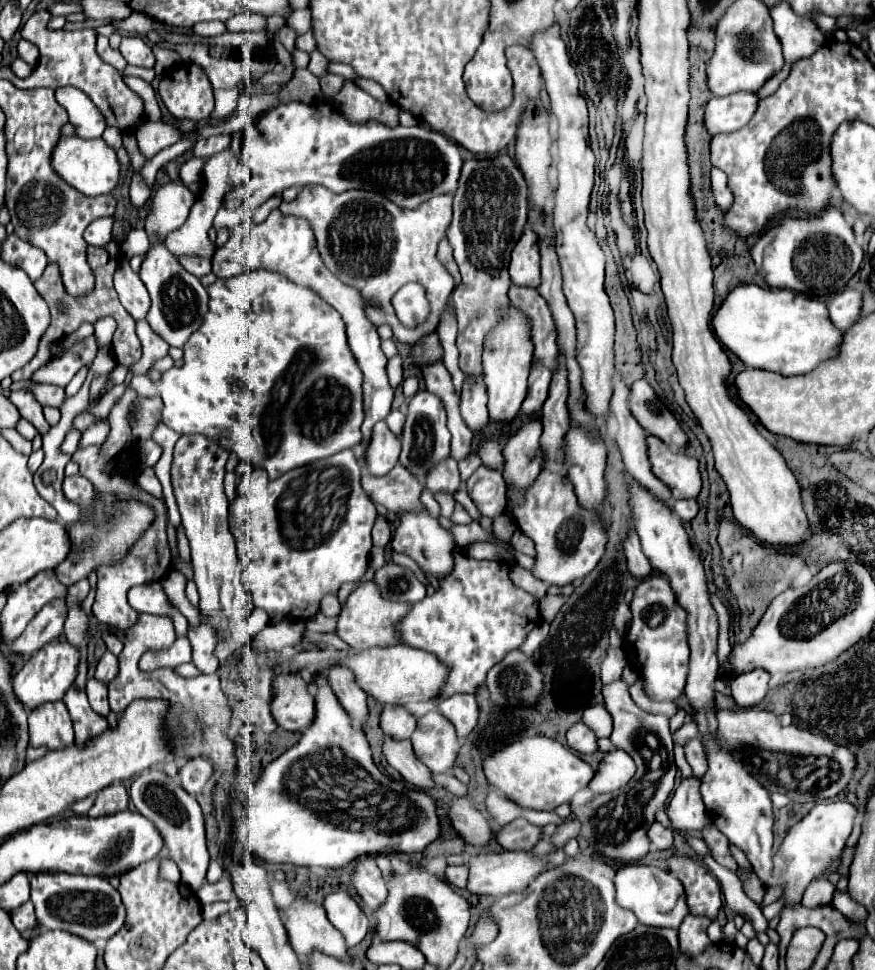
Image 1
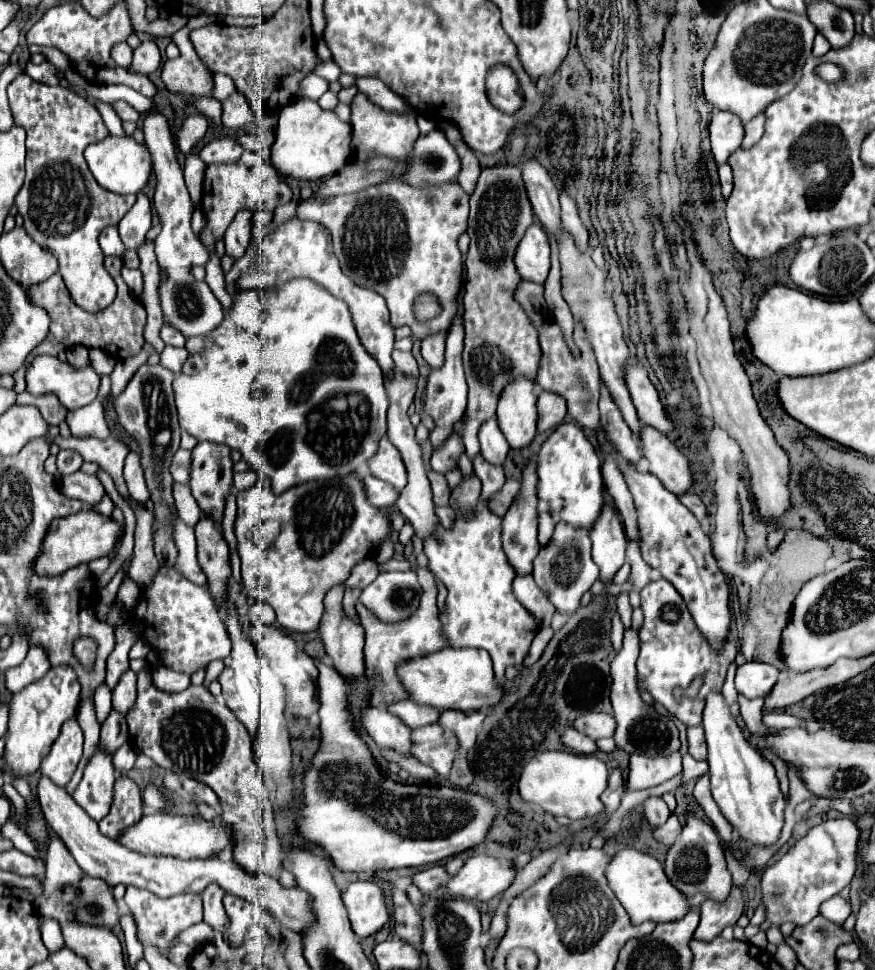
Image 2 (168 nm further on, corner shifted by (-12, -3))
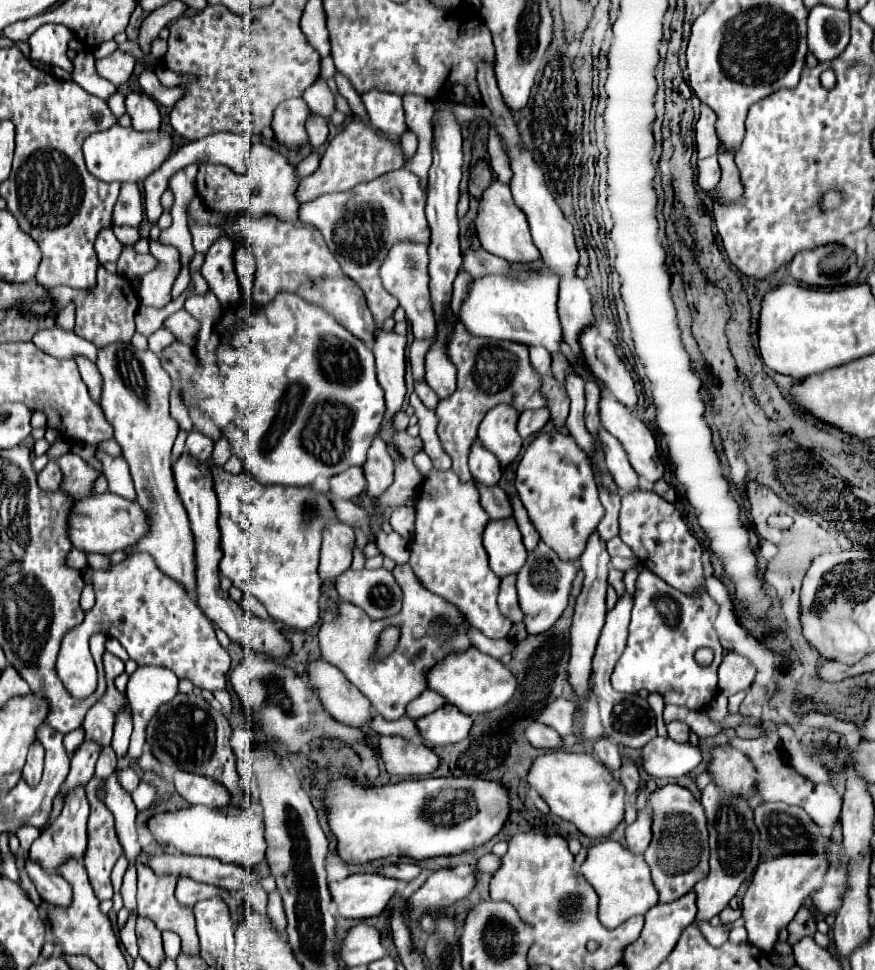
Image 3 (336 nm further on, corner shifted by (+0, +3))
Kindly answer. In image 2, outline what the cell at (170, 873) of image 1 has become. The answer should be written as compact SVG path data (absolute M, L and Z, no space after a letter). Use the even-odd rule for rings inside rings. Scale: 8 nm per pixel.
M41 778L37 786L37 796L43 808L43 814L49 822L49 826L61 836L69 852L73 854L75 862L81 866L81 870L87 876L97 876L109 882L111 886L117 884L133 884L137 888L145 888L161 898L169 898L183 892L195 892L201 894L207 884L215 882L219 884L227 894L241 896L249 902L259 904L263 910L271 912L273 918L279 920L283 928L289 928L297 934L305 934L305 930L313 924L313 906L311 896L301 888L285 888L271 876L251 876L243 872L233 860L219 860L219 858L193 858L193 860L181 860L173 856L141 856L137 852L129 852L127 848L121 848L115 840L103 836L97 828L95 820L89 820L85 812L79 808L79 804L71 798L71 794L51 782L49 778Z

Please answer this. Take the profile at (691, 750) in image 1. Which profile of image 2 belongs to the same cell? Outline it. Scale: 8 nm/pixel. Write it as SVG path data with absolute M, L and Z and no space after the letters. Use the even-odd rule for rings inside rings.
M693 726L687 730L689 736L689 754L695 760L705 760L707 758L707 746L705 746L705 734L703 726Z

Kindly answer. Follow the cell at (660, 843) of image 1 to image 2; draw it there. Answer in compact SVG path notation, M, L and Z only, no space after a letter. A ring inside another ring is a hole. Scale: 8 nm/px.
M657 796L647 798L647 800L643 802L643 806L645 806L645 816L647 816L647 820L649 820L649 824L651 824L653 828L663 826L665 820L669 818L669 808L667 808L667 804L665 804L661 798L657 798Z

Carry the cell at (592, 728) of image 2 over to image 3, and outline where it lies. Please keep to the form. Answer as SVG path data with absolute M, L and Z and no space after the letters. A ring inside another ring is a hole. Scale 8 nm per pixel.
M555 698L549 706L545 706L539 716L535 718L541 724L547 724L555 728L561 736L573 734L573 718L575 718L575 702L565 700L565 698Z

